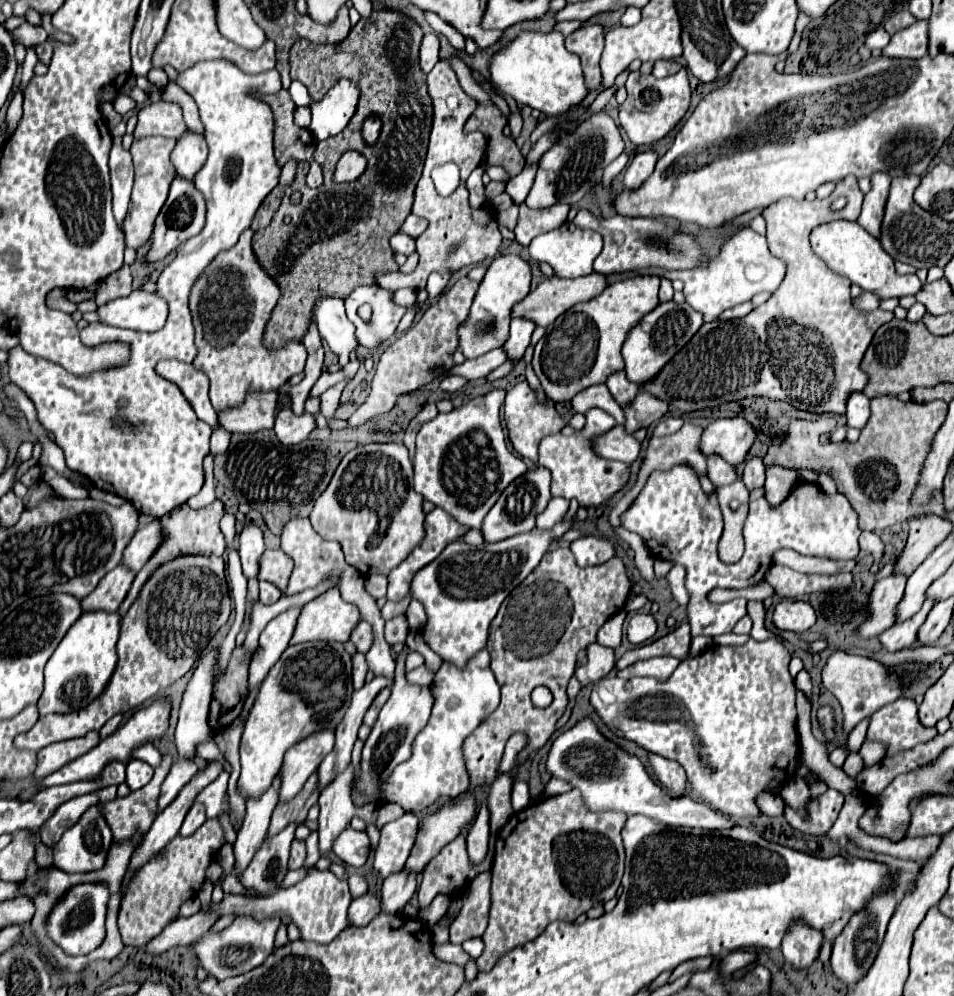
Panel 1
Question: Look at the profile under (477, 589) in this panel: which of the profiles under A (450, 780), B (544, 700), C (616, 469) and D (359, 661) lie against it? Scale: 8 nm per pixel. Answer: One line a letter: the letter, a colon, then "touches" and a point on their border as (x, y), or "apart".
A: touches (467, 662)
B: apart
C: touches (575, 499)
D: apart

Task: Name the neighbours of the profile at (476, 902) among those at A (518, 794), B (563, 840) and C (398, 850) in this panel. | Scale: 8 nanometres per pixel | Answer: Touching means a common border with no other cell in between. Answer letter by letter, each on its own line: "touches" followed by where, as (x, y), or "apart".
A: apart
B: touches (489, 903)
C: apart

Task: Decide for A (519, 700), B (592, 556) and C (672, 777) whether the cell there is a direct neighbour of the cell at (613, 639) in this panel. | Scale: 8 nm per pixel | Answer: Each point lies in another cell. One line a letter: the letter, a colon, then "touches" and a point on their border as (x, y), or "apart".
A: touches (605, 622)
B: apart
C: apart

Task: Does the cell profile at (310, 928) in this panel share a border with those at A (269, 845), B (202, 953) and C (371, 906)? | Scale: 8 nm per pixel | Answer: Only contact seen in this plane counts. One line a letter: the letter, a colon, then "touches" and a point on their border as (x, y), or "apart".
A: touches (269, 894)
B: touches (258, 918)
C: touches (347, 912)

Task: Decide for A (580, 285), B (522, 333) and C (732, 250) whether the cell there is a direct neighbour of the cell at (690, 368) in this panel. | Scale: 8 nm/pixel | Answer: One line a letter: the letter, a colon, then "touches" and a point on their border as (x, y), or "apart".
A: apart
B: apart
C: touches (777, 257)

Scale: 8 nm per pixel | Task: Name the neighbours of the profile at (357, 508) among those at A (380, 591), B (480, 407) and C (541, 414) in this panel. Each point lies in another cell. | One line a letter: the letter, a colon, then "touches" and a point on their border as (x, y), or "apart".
A: touches (376, 573)
B: touches (413, 480)
C: apart

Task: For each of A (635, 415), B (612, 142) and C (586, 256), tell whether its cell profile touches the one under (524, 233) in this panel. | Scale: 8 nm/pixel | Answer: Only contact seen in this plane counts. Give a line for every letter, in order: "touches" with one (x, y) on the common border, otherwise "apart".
A: apart
B: touches (544, 207)
C: touches (545, 231)

